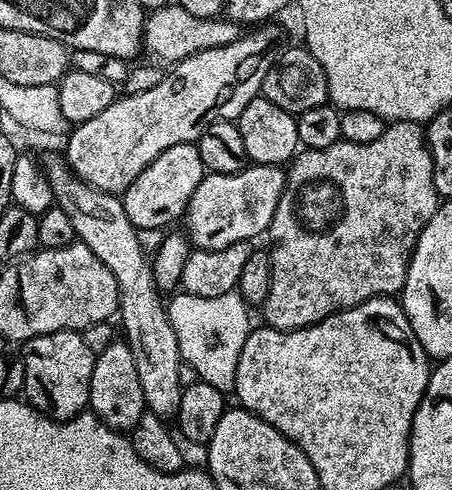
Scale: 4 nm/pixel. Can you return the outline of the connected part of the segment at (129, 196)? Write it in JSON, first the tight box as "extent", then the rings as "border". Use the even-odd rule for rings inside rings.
{"extent":[122,143,206,230],"border":[[[195,143],[170,146],[170,150],[162,150],[128,189],[122,193],[124,209],[130,222],[138,230],[144,228],[167,229],[176,219],[183,217],[188,210],[188,203],[194,190],[204,181],[206,169],[200,157],[199,147]]]}

